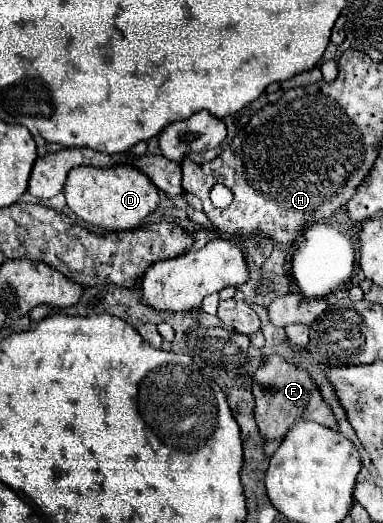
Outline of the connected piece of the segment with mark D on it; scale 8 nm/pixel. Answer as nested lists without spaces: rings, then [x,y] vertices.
[[[89,165],[73,167],[67,175],[63,193],[69,209],[77,217],[111,231],[139,227],[143,219],[151,215],[159,205],[159,189],[151,183],[151,179],[145,173],[131,165],[115,165],[103,169]]]

